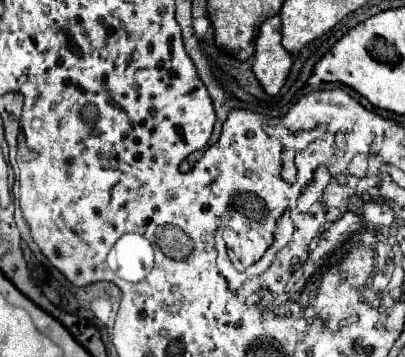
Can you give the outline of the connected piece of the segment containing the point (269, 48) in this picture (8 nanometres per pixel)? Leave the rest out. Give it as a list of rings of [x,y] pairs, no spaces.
[[[268,18],[260,26],[256,54],[252,58],[252,70],[268,96],[276,96],[280,92],[292,66],[292,56],[284,50],[280,40],[280,18]]]

